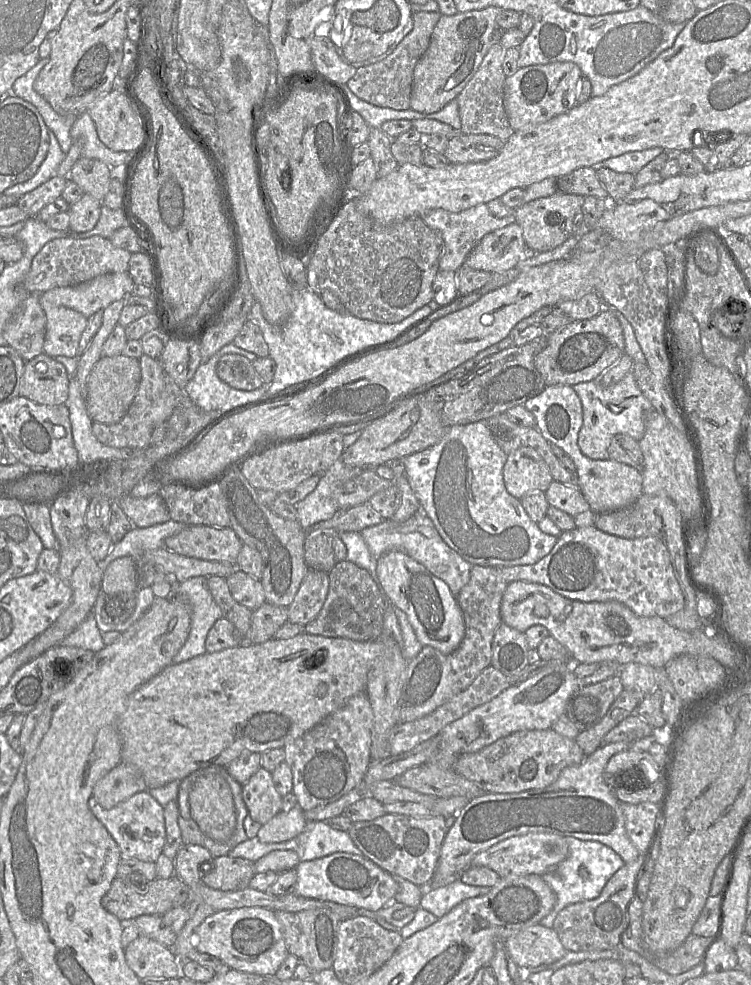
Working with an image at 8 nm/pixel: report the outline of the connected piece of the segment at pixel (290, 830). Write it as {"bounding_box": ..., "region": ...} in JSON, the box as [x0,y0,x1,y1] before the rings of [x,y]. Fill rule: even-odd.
{"bounding_box":[256,805,306,843],"region":[[[297,805],[262,824],[256,837],[263,843],[285,842],[301,834],[306,824],[304,810]]]}

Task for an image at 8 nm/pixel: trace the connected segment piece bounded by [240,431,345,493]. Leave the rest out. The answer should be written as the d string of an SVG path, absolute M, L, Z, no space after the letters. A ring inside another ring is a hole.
M337 432L317 435L306 440L285 444L245 461L240 470L255 488L282 493L295 488L313 475L320 477L341 457L343 436Z

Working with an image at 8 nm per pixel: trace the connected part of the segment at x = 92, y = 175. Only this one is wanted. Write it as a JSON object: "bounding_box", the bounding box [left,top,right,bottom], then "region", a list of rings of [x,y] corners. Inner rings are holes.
{"bounding_box":[69,157,110,201],"region":[[[80,157],[72,166],[69,178],[84,192],[103,201],[109,191],[110,167],[96,159]]]}

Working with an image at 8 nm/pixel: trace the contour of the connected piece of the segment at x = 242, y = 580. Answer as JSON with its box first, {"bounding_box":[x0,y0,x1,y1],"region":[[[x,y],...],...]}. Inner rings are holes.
{"bounding_box":[226,570,266,611],"region":[[[236,570],[226,582],[234,600],[248,609],[254,611],[266,602],[261,581],[249,574]]]}

